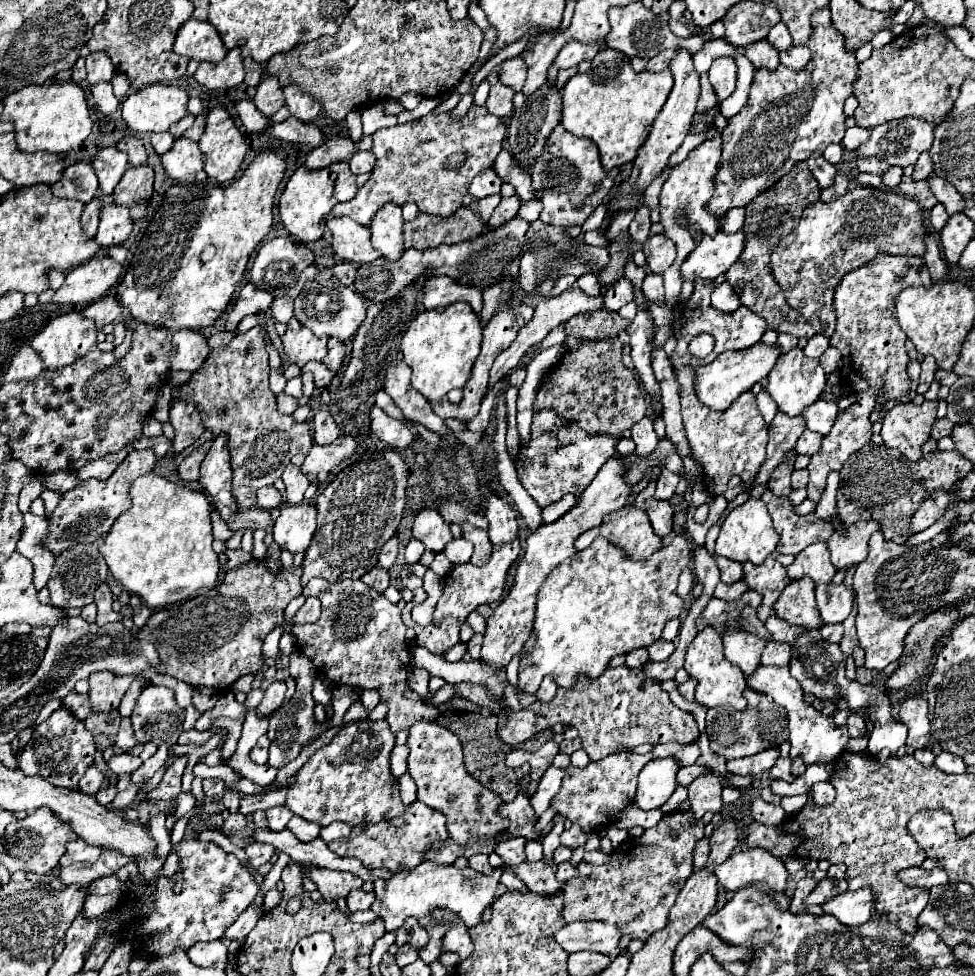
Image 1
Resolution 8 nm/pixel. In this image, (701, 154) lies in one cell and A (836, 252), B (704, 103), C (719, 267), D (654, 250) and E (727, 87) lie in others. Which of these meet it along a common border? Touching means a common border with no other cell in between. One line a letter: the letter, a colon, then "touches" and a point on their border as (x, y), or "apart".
A: apart
B: apart
C: touches (684, 261)
D: touches (675, 252)
E: apart

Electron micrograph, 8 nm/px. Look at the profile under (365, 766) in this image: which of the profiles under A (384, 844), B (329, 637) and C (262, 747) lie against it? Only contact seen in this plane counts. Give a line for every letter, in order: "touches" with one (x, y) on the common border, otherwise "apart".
A: touches (381, 820)
B: touches (390, 727)
C: apart

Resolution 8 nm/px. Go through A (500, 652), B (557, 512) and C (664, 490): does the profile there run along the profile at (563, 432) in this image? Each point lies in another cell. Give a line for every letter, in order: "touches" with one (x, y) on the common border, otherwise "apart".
A: touches (597, 472)
B: touches (560, 499)
C: apart

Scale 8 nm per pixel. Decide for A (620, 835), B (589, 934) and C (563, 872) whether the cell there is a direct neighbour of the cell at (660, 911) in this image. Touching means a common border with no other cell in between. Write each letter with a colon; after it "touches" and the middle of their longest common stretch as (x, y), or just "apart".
A: touches (621, 844)
B: touches (598, 920)
C: touches (572, 877)

